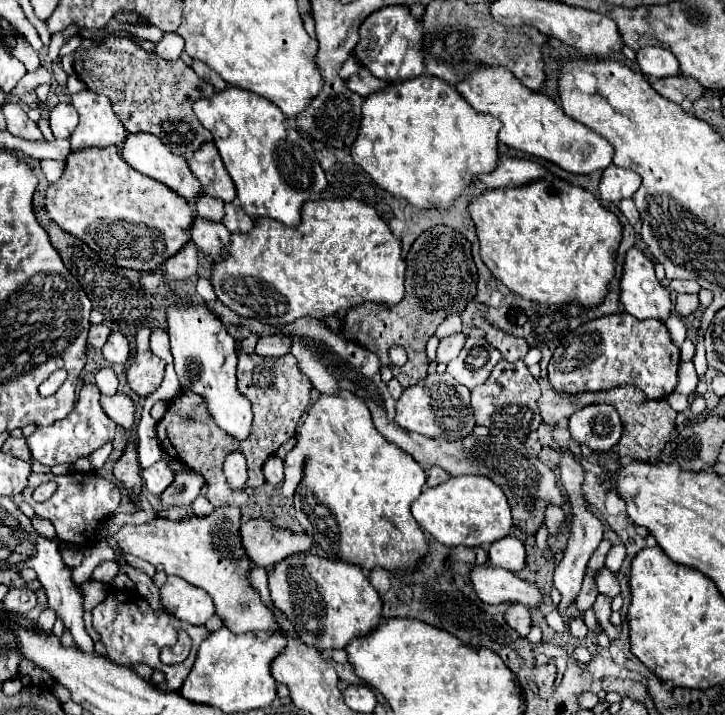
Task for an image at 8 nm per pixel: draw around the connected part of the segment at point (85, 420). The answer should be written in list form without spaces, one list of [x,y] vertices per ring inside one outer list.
[[[82,385],[80,393],[78,393],[78,403],[72,409],[72,413],[68,417],[64,417],[62,421],[56,421],[50,427],[38,427],[26,441],[30,445],[32,451],[32,459],[42,463],[42,465],[58,465],[58,463],[68,463],[72,465],[76,459],[90,455],[92,451],[100,449],[102,445],[114,441],[116,435],[116,423],[112,423],[106,413],[102,411],[100,403],[100,391],[96,385]]]

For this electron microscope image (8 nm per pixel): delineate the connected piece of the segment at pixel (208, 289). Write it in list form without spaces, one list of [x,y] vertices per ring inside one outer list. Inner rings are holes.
[[[199,278],[196,285],[196,291],[199,296],[204,299],[204,301],[214,301],[217,300],[216,294],[212,287],[211,282],[206,278]]]

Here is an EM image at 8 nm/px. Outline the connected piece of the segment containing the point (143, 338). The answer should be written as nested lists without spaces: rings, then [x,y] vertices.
[[[140,327],[136,333],[136,355],[126,371],[128,385],[140,397],[152,395],[164,377],[164,361],[156,357],[148,347],[150,327]]]

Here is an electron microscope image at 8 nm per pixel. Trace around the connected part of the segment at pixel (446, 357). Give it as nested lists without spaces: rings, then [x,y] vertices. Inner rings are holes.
[[[456,333],[456,335],[440,339],[436,361],[438,363],[450,363],[452,359],[456,359],[460,349],[464,347],[464,341],[466,341],[466,333]]]

